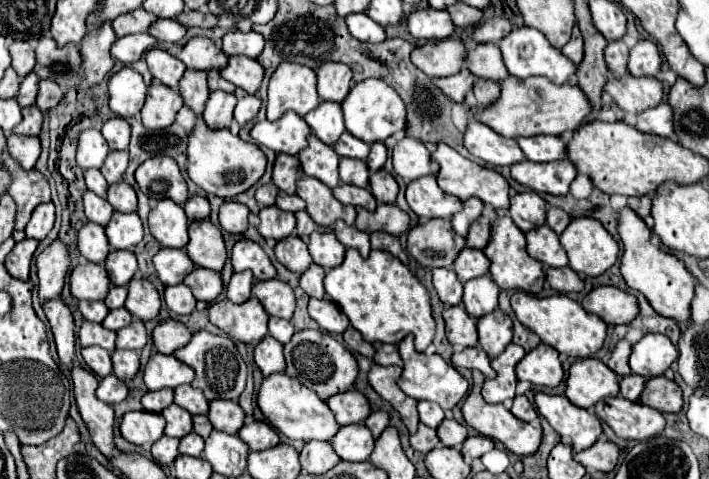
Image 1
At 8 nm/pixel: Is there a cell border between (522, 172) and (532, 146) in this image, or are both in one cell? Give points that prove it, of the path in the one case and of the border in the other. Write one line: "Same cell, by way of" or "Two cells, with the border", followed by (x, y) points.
Two cells, with the border (526, 159), (533, 162), (547, 163), (556, 162), (567, 158)

